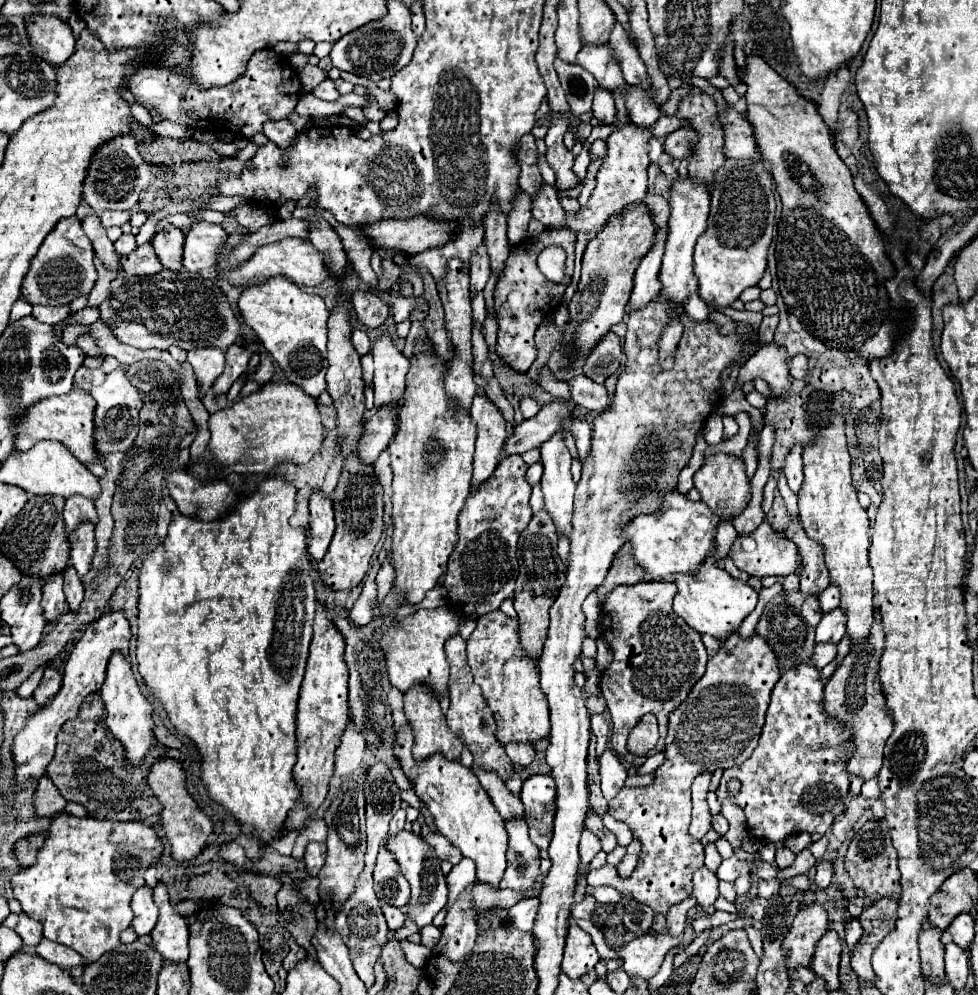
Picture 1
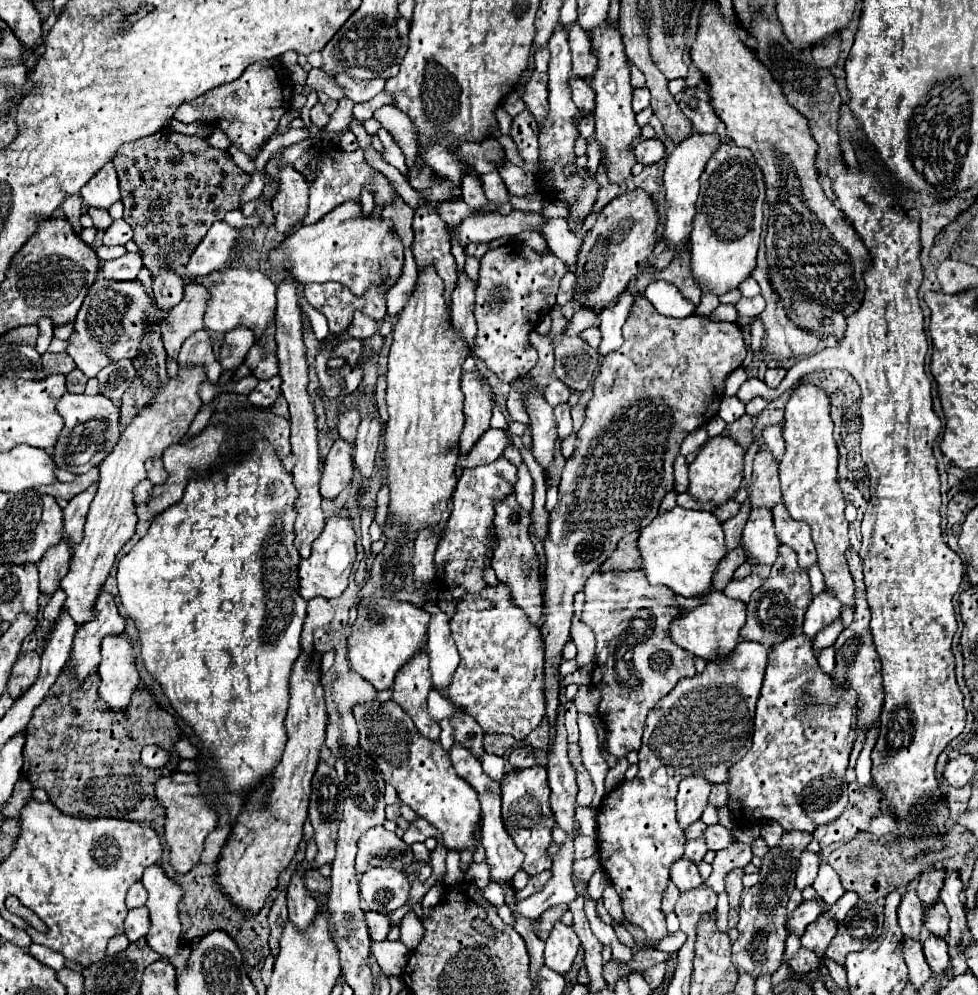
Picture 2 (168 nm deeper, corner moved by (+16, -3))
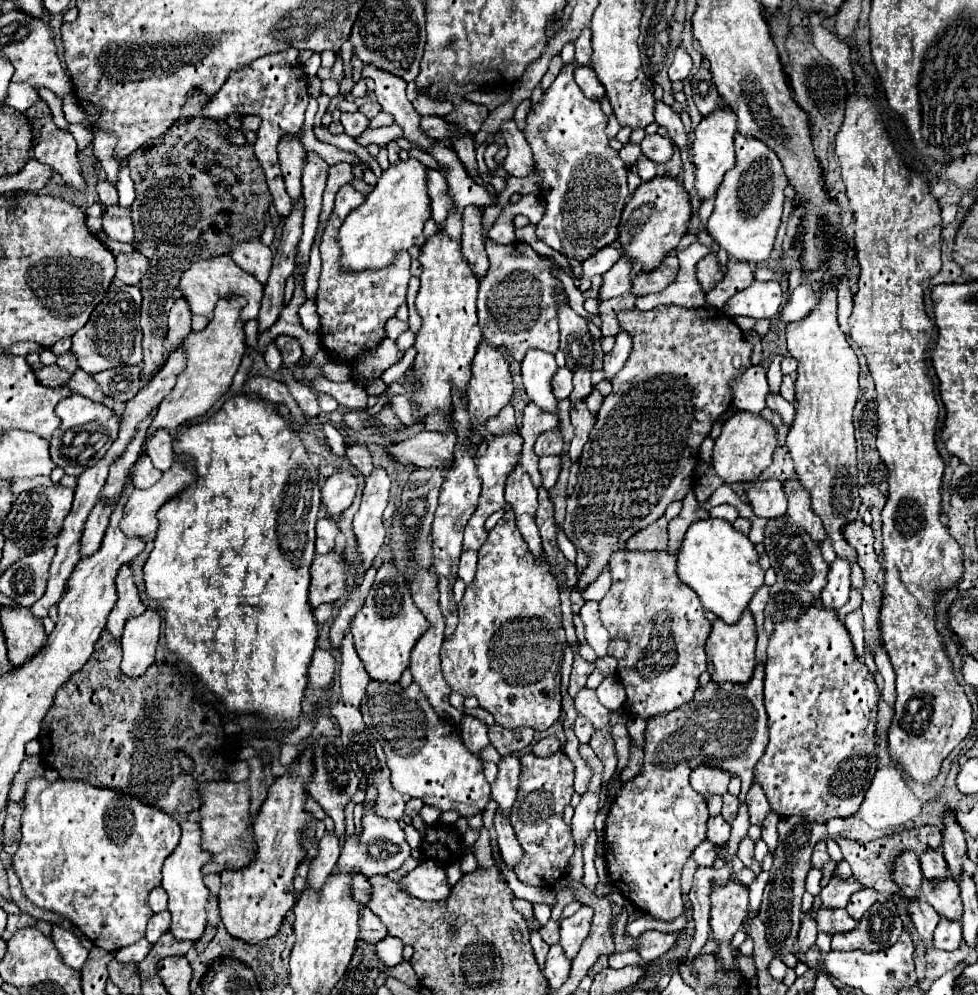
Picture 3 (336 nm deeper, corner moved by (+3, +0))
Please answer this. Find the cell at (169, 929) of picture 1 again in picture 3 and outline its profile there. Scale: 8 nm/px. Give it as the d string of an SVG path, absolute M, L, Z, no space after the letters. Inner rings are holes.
M185 820L185 822L181 822L181 828L183 828L181 842L175 848L175 852L163 864L163 882L161 882L161 886L169 894L169 906L167 906L167 910L171 912L169 932L175 936L175 940L195 942L195 940L201 938L201 934L205 930L205 924L207 924L205 904L207 904L207 898L209 898L209 888L203 882L201 866L211 860L211 854L207 854L199 848L201 846L201 832L199 832L197 822Z

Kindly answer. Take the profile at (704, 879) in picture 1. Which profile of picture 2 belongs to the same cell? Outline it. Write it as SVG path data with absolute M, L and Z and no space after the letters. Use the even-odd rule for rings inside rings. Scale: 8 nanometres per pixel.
M680 857L674 865L672 865L672 871L670 871L670 879L676 883L676 887L684 893L684 891L690 891L694 887L700 887L704 883L704 879L700 877L698 873L698 867L686 859L686 857Z

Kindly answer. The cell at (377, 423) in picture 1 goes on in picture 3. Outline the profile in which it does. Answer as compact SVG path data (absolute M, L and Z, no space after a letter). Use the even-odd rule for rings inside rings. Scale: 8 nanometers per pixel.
M337 470L331 474L321 490L323 504L327 506L329 516L341 514L345 508L351 506L355 492L357 492L357 476L351 470Z

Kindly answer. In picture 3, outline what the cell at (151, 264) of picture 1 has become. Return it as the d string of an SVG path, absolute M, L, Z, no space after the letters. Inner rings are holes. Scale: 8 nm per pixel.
M141 252L119 254L115 260L117 260L117 274L115 274L117 280L121 280L123 284L133 284L133 286L141 284L141 278L149 268L149 260L141 256Z

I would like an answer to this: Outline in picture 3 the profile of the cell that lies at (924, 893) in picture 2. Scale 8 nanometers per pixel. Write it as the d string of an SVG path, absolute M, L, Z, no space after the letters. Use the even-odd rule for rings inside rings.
M929 850L921 854L921 870L927 880L945 880L947 878L945 858L937 850Z

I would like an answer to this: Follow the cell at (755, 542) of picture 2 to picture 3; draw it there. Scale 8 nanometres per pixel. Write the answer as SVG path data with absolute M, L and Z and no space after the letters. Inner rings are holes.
M769 480L769 482L753 482L745 484L749 504L755 512L755 516L773 520L781 518L787 512L787 500L783 492L783 484L779 480Z

